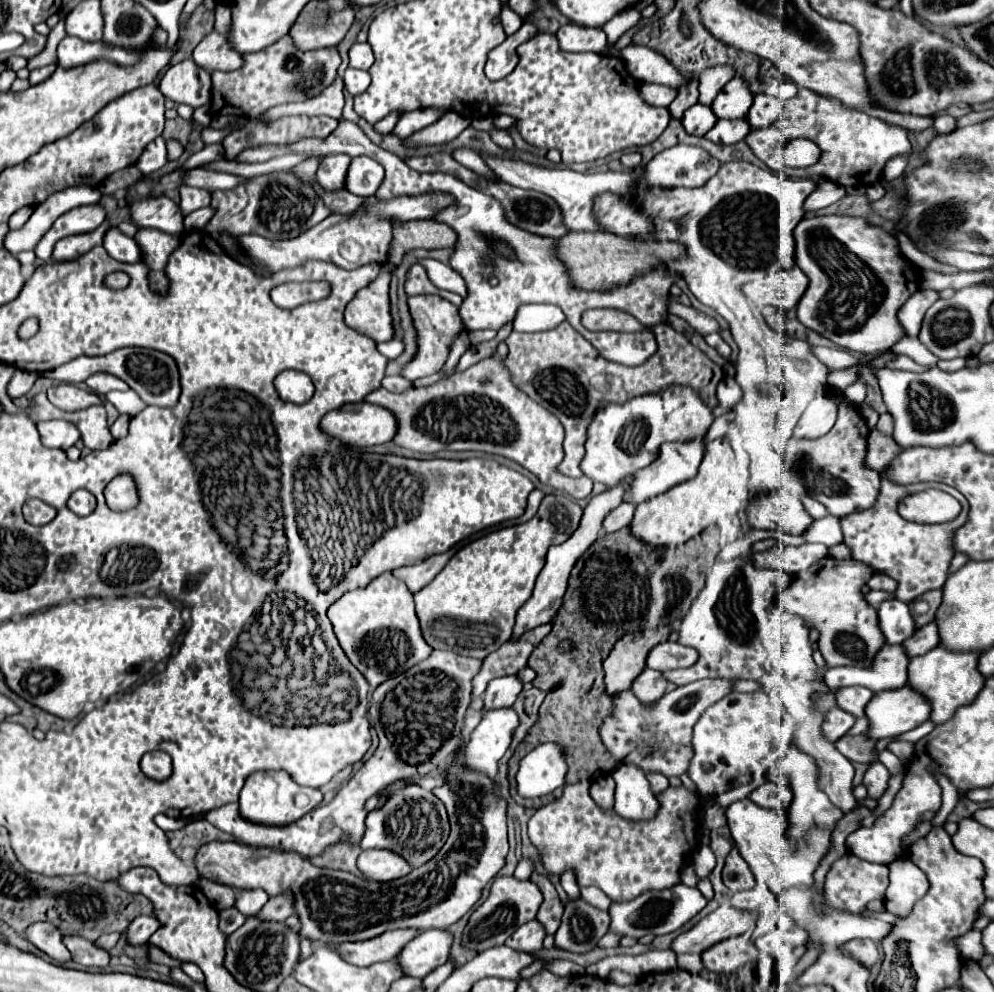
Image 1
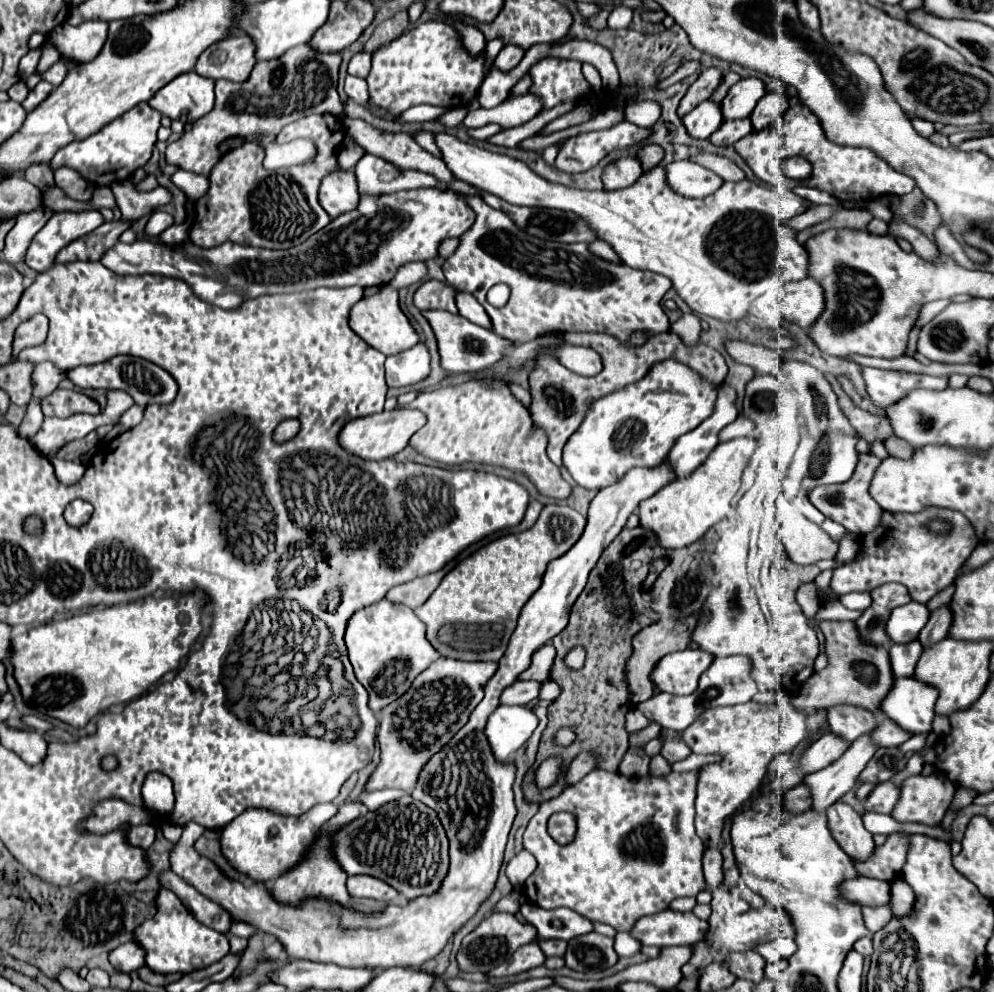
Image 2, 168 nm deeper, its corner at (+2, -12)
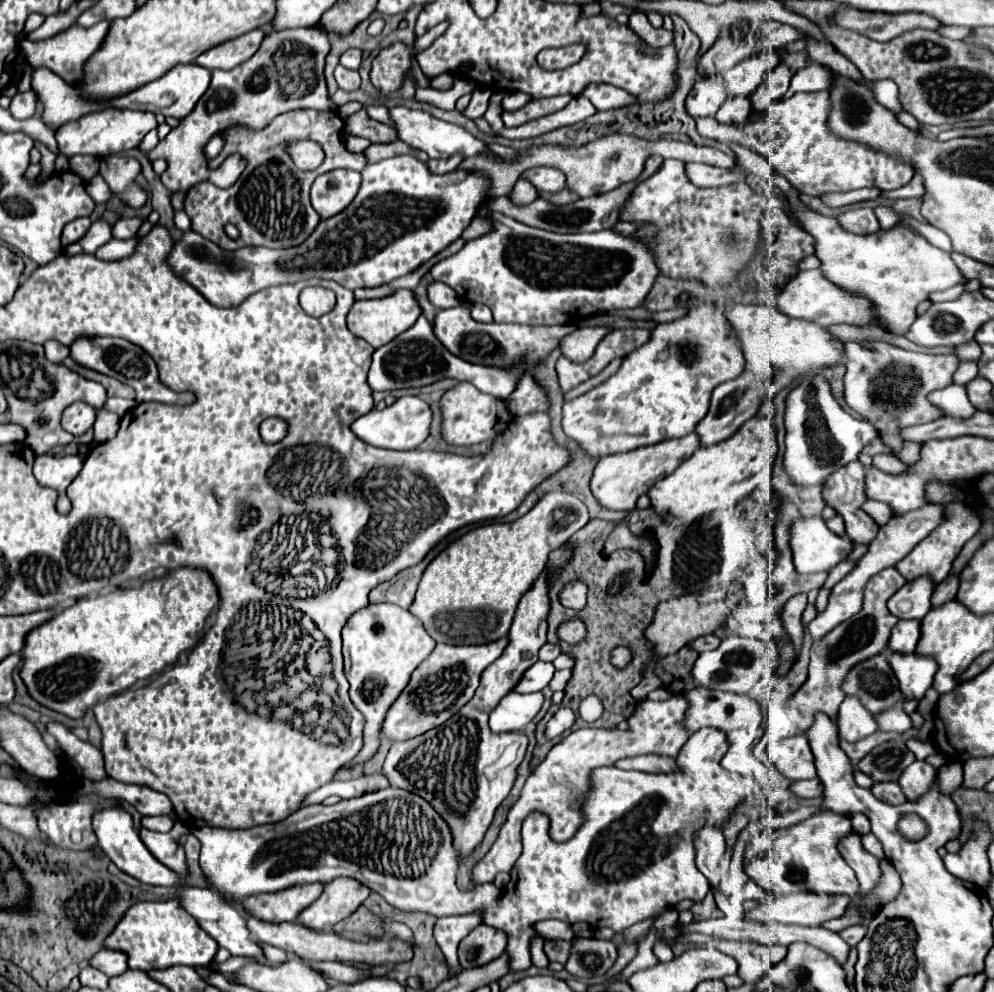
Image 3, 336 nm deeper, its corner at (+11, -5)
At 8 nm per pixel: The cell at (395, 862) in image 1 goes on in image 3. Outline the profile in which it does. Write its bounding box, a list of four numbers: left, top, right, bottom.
[298,878,372,930]

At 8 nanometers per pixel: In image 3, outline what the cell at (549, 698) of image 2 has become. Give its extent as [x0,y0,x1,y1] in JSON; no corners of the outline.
[548,670,570,704]

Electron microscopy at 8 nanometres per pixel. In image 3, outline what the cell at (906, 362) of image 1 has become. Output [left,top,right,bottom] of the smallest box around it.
[844,342,958,452]

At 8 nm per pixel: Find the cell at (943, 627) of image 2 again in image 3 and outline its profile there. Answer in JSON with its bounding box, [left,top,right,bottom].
[932,576,958,608]

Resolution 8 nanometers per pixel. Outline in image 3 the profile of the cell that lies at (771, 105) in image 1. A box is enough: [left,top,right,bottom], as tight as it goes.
[750,66,792,112]

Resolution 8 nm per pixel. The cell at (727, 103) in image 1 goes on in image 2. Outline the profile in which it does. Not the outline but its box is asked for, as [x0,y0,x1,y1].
[721,77,767,119]

